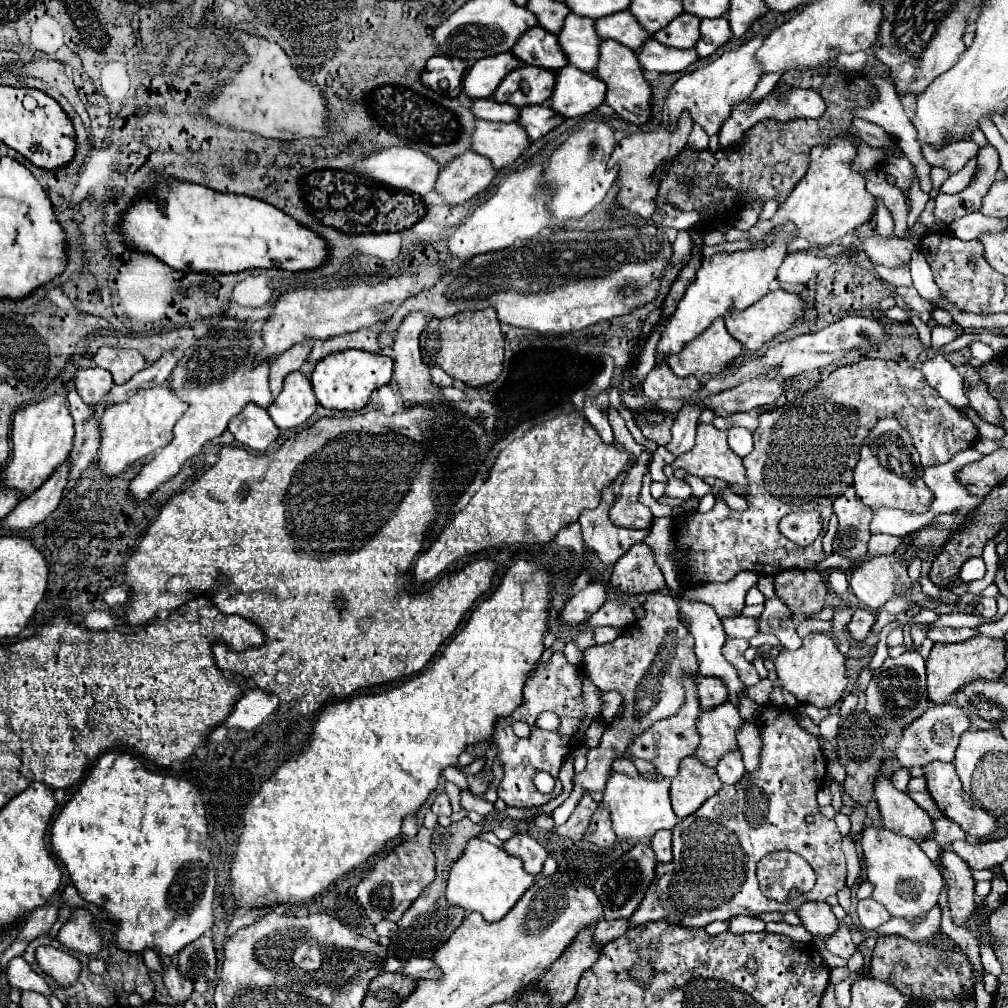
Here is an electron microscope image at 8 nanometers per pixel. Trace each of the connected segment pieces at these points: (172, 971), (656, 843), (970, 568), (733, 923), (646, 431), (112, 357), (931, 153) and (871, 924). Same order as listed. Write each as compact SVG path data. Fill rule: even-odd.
M162 958L162 962L166 964L166 970L164 970L164 986L166 986L168 994L174 998L176 1004L184 1004L192 996L192 990L194 990L192 988L192 982L178 972L178 968L172 964L170 958Z
M670 830L656 832L650 842L660 862L672 862L672 832Z
M970 558L970 560L962 566L960 580L964 580L964 582L974 582L974 580L980 580L984 574L986 574L986 564L984 564L984 560L982 560L982 558Z
M736 916L730 920L730 932L742 934L742 932L762 932L766 930L766 922L754 916Z
M666 416L666 420L662 424L656 424L656 426L642 426L642 434L646 436L646 440L652 440L656 442L658 446L664 446L670 442L670 426L672 426L672 420L670 416Z
M100 348L94 356L96 366L108 370L116 384L124 384L136 372L146 368L146 360L138 350L120 350L120 348Z
M972 140L954 142L944 148L931 148L927 144L921 146L922 155L925 160L928 160L930 166L940 166L940 168L948 170L950 174L960 172L970 158L976 158L978 150L980 150L978 144Z
M866 898L858 902L858 918L864 930L876 930L890 920L890 914L886 912L886 908L882 908L882 904L872 898Z

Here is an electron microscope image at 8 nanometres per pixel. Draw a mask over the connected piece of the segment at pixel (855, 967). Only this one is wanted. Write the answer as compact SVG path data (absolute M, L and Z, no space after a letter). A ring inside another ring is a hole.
M856 948L856 952L848 958L848 970L852 972L852 976L850 976L850 980L852 982L856 982L858 980L858 976L856 976L856 972L860 970L864 966L864 960L862 960L862 952Z

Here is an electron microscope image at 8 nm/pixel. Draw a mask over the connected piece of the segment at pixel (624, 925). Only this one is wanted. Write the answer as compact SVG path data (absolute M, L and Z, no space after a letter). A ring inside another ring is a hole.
M618 918L618 920L602 920L596 924L594 930L594 940L598 940L598 944L606 944L614 938L620 938L628 932L630 928L630 920L628 918Z

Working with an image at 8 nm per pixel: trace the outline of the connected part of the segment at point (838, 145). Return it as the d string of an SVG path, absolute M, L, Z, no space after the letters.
M832 138L826 146L814 146L810 152L808 174L794 186L790 196L778 206L776 214L770 220L758 220L748 232L728 230L726 240L762 240L766 234L774 232L778 226L792 222L796 226L796 236L806 238L810 244L832 244L842 238L848 230L858 228L862 222L872 218L874 196L864 188L864 176L854 172L850 162L856 156L856 146L846 138Z

